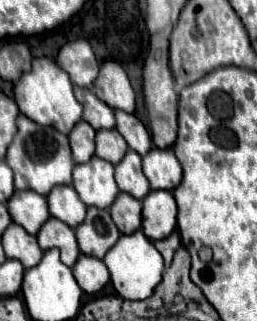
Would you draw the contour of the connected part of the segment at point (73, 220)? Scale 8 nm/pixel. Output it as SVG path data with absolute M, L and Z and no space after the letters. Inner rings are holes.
M58 185L50 191L50 195L46 199L48 199L48 207L50 207L52 217L64 221L70 227L76 227L84 221L86 205L82 203L82 199L74 191L74 187Z

